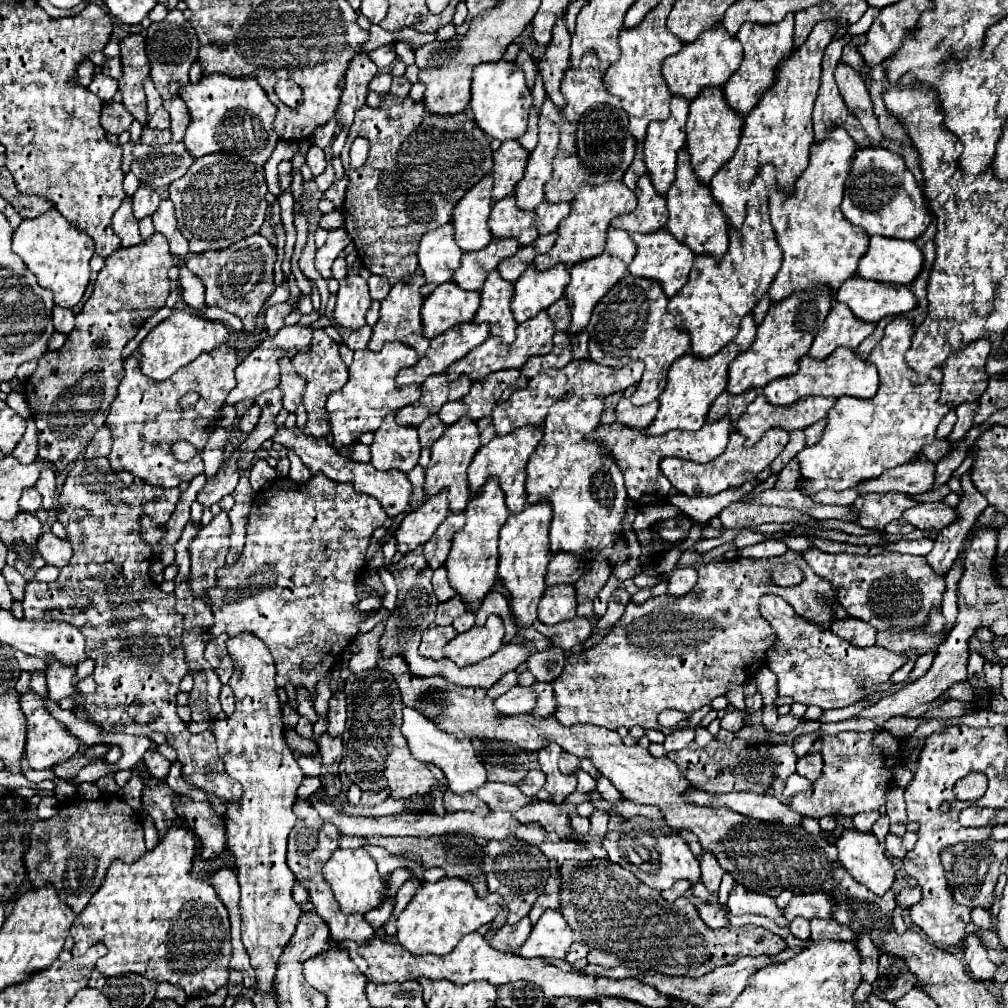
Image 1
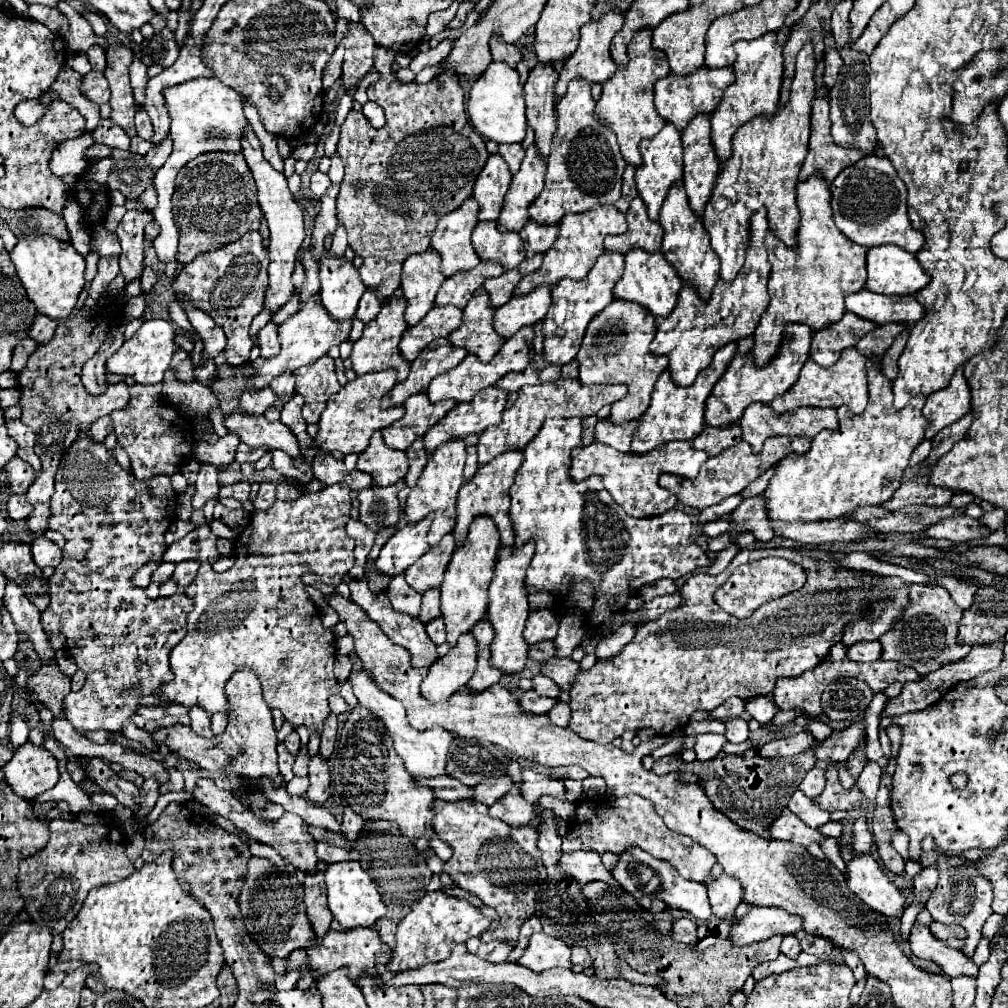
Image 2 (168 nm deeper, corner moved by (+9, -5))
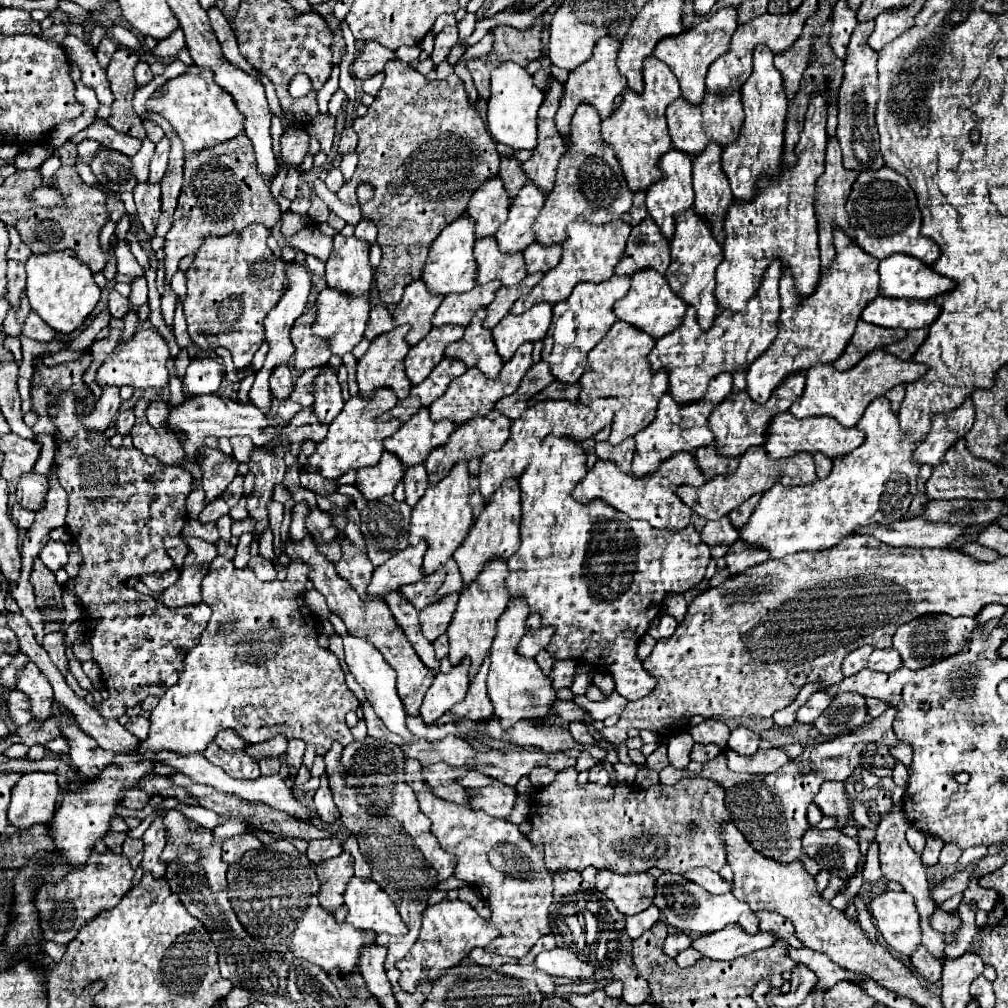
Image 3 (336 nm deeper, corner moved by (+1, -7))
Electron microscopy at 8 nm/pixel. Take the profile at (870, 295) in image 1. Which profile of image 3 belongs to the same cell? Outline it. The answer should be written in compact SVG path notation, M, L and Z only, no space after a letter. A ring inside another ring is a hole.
M875 297L861 313L861 319L879 327L921 329L929 327L939 315L939 307L933 301L895 301L889 297Z

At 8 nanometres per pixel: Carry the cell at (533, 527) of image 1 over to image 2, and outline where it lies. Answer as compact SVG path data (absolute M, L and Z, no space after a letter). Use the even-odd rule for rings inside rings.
M527 543L523 547L501 547L499 561L495 565L495 577L489 585L487 619L491 619L489 623L495 629L495 639L491 643L491 665L499 669L503 675L521 673L527 665L529 645L523 643L523 629L529 617L529 605L527 605L527 591L523 587L523 579L533 559L533 551L535 551L533 543Z

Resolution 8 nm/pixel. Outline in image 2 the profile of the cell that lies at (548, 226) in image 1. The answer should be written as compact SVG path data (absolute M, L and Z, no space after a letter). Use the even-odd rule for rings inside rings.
M527 223L523 231L519 231L519 237L525 243L527 257L537 253L547 253L557 237L557 227L537 227L537 223Z

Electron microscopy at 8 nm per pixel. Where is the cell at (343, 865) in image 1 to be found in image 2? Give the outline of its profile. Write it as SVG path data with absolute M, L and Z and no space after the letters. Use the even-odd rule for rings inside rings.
M343 861L343 863L331 863L325 871L325 885L327 885L327 897L329 897L329 909L333 917L345 927L373 927L377 919L385 915L385 903L381 901L381 895L377 891L375 881L367 875L367 871L361 869L359 861Z

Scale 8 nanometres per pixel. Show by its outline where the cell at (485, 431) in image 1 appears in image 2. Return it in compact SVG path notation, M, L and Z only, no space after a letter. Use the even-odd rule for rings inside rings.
M467 449L467 465L465 465L465 479L469 481L475 473L477 473L479 465L477 465L477 455L475 449Z

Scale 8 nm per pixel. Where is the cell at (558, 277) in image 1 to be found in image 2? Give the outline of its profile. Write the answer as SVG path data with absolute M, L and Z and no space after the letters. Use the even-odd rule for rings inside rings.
M537 287L527 297L513 297L509 303L497 309L493 327L503 337L513 337L521 327L535 325L541 321L547 313L547 307L551 305L551 289L549 287Z

